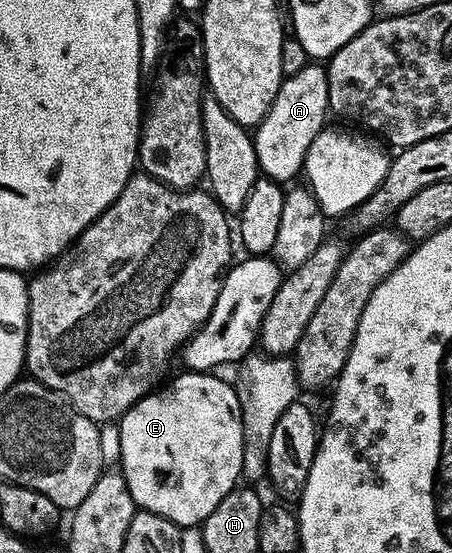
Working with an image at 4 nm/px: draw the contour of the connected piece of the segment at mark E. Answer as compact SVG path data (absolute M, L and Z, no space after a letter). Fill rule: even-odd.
M186 370L183 373L183 376L176 377L167 388L159 387L157 390L151 392L149 396L143 396L141 400L136 401L121 416L120 423L117 425L117 427L119 426L118 452L122 455L120 471L126 480L131 498L134 499L135 505L141 511L160 514L179 526L198 526L203 521L206 521L208 516L212 514L212 510L216 510L219 502L239 483L242 476L242 459L244 458L246 439L244 438L244 430L242 429L242 403L238 401L237 391L233 387L229 388L220 377L214 376L218 374L207 374L202 370Z

